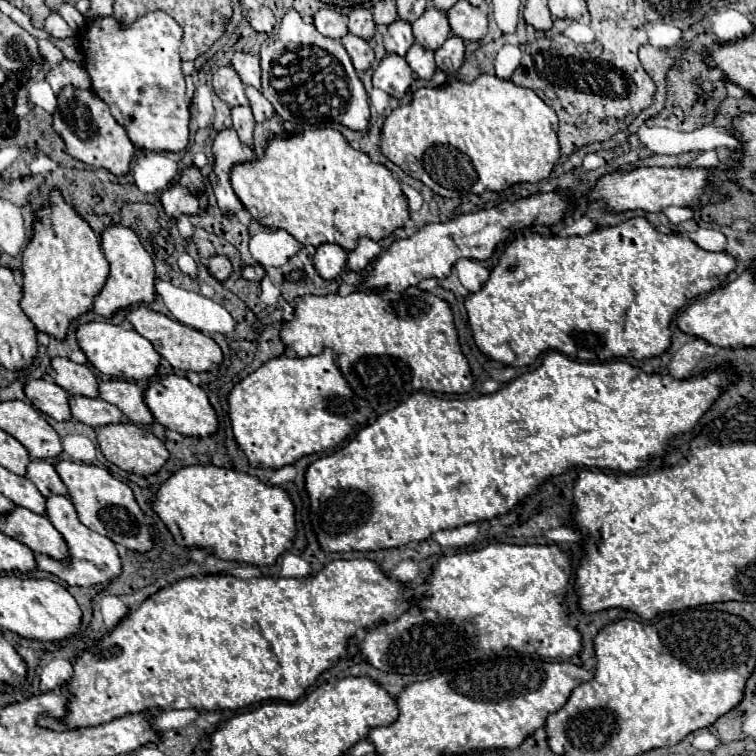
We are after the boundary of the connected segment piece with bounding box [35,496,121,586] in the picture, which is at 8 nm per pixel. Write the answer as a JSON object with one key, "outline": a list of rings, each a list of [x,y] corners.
{"outline":[[[49,496],[47,498],[47,518],[59,530],[59,534],[65,538],[69,556],[67,556],[67,560],[55,560],[47,554],[37,554],[35,556],[37,568],[59,576],[69,586],[93,586],[93,584],[107,582],[121,574],[121,558],[115,550],[113,540],[107,540],[107,536],[99,536],[97,532],[91,532],[87,526],[79,524],[77,512],[75,512],[71,500],[67,500],[67,496]]]}

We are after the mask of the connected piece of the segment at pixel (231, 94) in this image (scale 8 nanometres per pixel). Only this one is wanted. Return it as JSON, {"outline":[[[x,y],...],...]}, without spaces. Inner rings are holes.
{"outline":[[[233,66],[217,68],[217,72],[213,74],[213,88],[215,88],[215,94],[231,106],[237,106],[237,104],[245,106],[247,104],[245,84],[239,80],[239,74],[235,72]]]}

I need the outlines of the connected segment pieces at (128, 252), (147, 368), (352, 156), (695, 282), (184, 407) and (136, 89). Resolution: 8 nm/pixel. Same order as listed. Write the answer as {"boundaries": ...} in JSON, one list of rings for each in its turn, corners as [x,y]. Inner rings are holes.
{"boundaries":[[[[113,224],[101,234],[101,248],[109,262],[109,276],[107,276],[105,286],[95,296],[93,312],[111,318],[117,310],[127,308],[131,304],[153,302],[153,298],[155,298],[155,266],[153,266],[153,258],[143,248],[139,236],[123,224]]],[[[85,322],[77,326],[77,342],[79,348],[85,352],[89,364],[97,368],[103,374],[109,374],[113,378],[123,380],[147,380],[155,374],[159,366],[159,354],[151,346],[149,340],[145,340],[135,330],[125,330],[123,326],[111,324],[111,322]]],[[[330,126],[315,127],[287,138],[269,138],[263,158],[233,166],[231,184],[243,206],[261,226],[283,228],[305,246],[311,244],[317,248],[325,242],[331,242],[349,252],[357,246],[357,238],[367,236],[371,240],[381,240],[409,220],[407,198],[391,172],[383,164],[373,164],[361,150],[351,148],[343,134]]],[[[637,216],[637,218],[629,218],[617,226],[609,226],[609,228],[601,228],[595,230],[587,236],[569,236],[569,238],[559,238],[559,236],[539,236],[539,234],[527,234],[527,236],[519,236],[515,238],[507,250],[503,252],[503,256],[499,258],[499,264],[491,270],[489,280],[481,286],[479,292],[469,294],[469,298],[465,300],[465,310],[467,310],[467,318],[469,318],[469,326],[473,332],[473,340],[477,344],[477,348],[491,360],[501,362],[503,366],[529,366],[529,362],[533,364],[537,360],[537,356],[545,350],[555,350],[561,352],[573,360],[585,360],[585,362],[605,362],[611,358],[635,358],[635,360],[643,360],[643,358],[653,358],[663,354],[669,344],[671,344],[671,332],[669,332],[669,322],[671,318],[691,300],[697,298],[703,292],[711,292],[715,290],[725,278],[727,274],[735,268],[735,260],[727,254],[727,252],[707,252],[703,248],[699,248],[691,238],[687,236],[679,236],[679,234],[661,234],[657,232],[645,218]]],[[[165,374],[161,378],[155,378],[145,388],[145,404],[155,416],[155,420],[179,434],[185,436],[209,436],[217,430],[217,416],[211,408],[207,394],[193,382],[189,382],[185,376],[177,374]]],[[[163,10],[147,12],[133,24],[125,26],[115,16],[103,16],[99,20],[87,22],[83,30],[77,32],[77,40],[83,50],[83,64],[91,76],[91,90],[109,104],[113,118],[125,128],[129,140],[137,148],[147,148],[155,152],[181,152],[189,144],[189,100],[185,96],[185,76],[181,70],[181,46],[183,30],[179,24]]]]}

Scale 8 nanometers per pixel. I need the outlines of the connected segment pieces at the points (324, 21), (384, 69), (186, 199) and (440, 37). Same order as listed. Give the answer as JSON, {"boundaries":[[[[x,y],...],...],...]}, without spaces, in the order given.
{"boundaries":[[[[323,6],[315,16],[313,16],[315,28],[329,38],[343,38],[347,34],[347,16],[339,14],[331,6]]],[[[387,54],[373,72],[373,86],[401,98],[413,82],[413,70],[403,56]]],[[[181,184],[169,186],[165,192],[161,192],[161,204],[167,216],[177,218],[179,214],[197,214],[199,212],[199,202],[197,198],[189,192],[189,188]]],[[[427,6],[425,12],[413,24],[415,42],[429,50],[437,50],[449,34],[451,34],[451,26],[447,16],[435,6]]]]}

